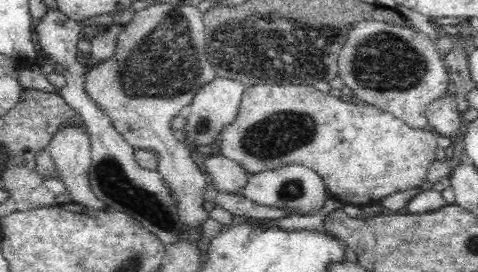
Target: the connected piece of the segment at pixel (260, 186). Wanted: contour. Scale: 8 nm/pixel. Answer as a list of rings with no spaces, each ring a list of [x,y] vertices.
[[[291,164],[279,169],[267,170],[248,176],[247,185],[237,193],[239,197],[249,199],[255,205],[281,209],[290,215],[317,215],[329,200],[323,180],[317,172],[305,166]]]

